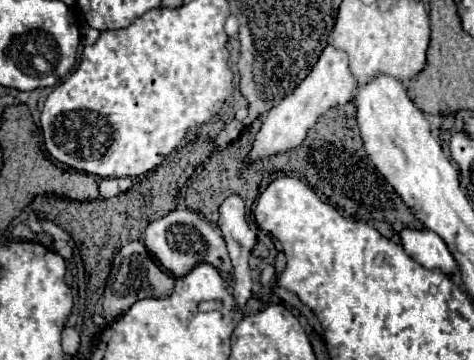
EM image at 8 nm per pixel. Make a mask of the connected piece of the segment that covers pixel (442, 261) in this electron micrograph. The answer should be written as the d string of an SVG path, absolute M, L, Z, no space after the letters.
M406 229L406 233L400 233L402 245L406 253L418 261L426 269L440 269L444 275L452 277L458 273L458 263L448 251L446 243L442 237L438 237L434 231L424 229L424 231L412 231Z

